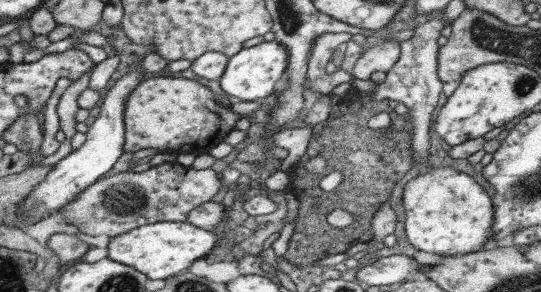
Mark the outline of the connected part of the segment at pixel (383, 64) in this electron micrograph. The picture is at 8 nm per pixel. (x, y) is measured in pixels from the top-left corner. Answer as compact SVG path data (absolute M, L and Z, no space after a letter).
M361 34L351 35L350 40L362 48L362 55L356 59L352 69L354 79L369 80L372 72L386 73L397 61L399 43L396 41L382 41L378 45L368 47L364 45L366 38Z

